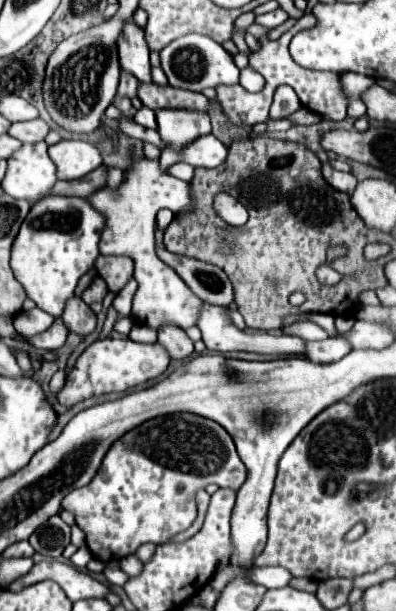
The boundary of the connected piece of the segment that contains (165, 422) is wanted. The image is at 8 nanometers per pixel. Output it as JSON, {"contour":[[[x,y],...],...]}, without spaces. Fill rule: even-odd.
{"contour":[[[168,414],[142,422],[106,452],[98,474],[84,488],[66,494],[62,508],[72,512],[86,534],[86,546],[100,562],[122,560],[142,544],[166,544],[196,518],[196,492],[208,484],[240,490],[246,480],[234,440],[218,422],[196,414]]]}

